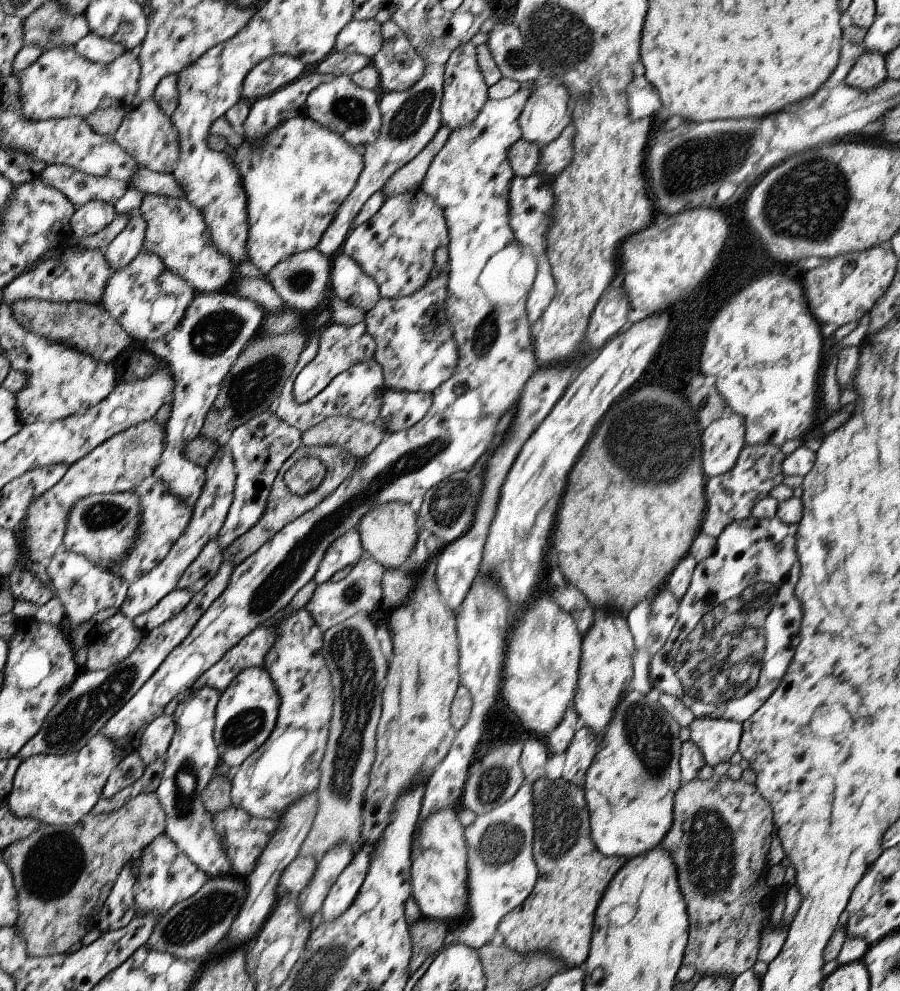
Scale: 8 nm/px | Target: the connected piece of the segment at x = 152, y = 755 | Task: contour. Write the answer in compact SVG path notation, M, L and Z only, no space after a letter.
M162 714L156 717L142 732L141 742L136 748L140 758L147 765L157 758L164 758L173 739L175 720L173 715Z

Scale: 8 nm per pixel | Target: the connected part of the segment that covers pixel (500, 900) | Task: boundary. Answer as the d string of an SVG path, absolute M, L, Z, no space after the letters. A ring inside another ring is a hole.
M524 782L516 794L490 812L479 814L470 826L465 828L467 846L467 904L468 914L465 927L448 946L465 944L478 950L491 942L497 926L504 915L520 906L530 896L538 878L538 867L533 855L535 833L533 784Z

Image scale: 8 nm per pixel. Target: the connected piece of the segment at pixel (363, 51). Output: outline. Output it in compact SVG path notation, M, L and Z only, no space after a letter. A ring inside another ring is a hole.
M353 18L338 34L335 50L372 59L384 43L380 23Z

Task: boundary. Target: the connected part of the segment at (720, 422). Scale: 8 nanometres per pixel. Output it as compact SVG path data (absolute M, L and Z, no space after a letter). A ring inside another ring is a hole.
M738 413L719 418L702 430L702 464L706 479L732 470L745 445L745 418Z

